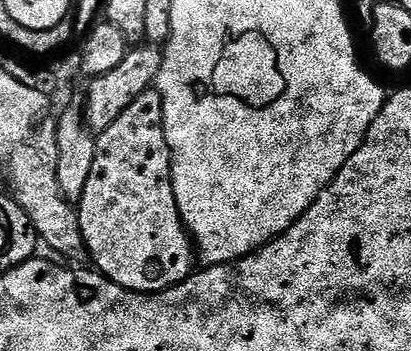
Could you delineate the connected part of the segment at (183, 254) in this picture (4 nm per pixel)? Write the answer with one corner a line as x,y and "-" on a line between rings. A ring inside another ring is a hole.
155,87
148,89
110,127
106,127
104,133
96,137
96,154
94,155
94,168
90,170
90,179
86,179
86,191
82,191
82,199
78,203
78,212
80,215
80,230
86,239
86,247
91,264
105,277
109,277
114,283
118,283
123,289
130,290
131,293
150,293
158,294
163,289
169,289
175,285
181,285
187,277
191,277
194,272
194,266
197,264
198,254
193,246
191,236
187,229
184,228
178,203
174,199
174,187
172,186
172,152
166,143
166,131
164,130
164,116
162,115
162,99
160,92

